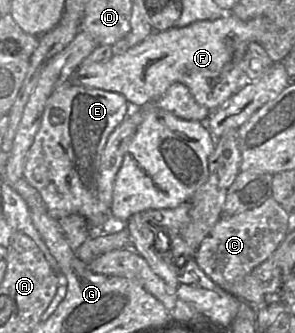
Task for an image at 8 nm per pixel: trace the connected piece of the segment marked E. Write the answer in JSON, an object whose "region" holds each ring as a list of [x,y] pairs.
{"region":[[[69,81],[56,88],[47,99],[40,127],[24,161],[23,178],[40,193],[51,217],[60,220],[70,214],[79,214],[89,225],[89,218],[96,214],[98,171],[103,149],[110,133],[129,111],[130,105],[121,94]]]}

